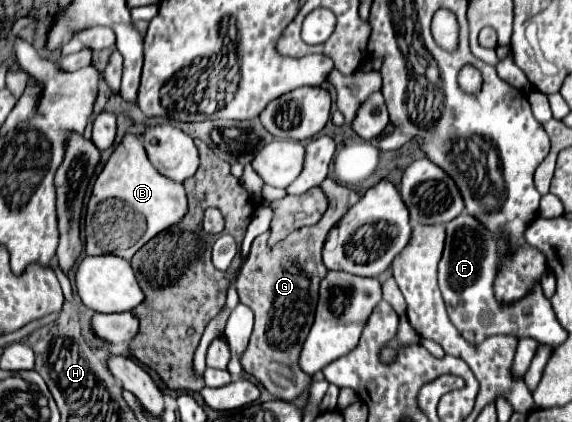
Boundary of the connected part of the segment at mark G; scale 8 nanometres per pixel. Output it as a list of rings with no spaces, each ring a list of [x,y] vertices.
[[[330,177],[324,179],[320,187],[330,201],[328,211],[324,213],[320,223],[290,233],[290,237],[280,241],[280,245],[276,245],[274,249],[268,247],[269,231],[258,235],[252,241],[244,269],[236,279],[240,303],[248,305],[256,317],[250,345],[242,357],[242,367],[246,373],[254,375],[272,395],[284,401],[294,401],[312,383],[312,377],[300,369],[298,357],[312,327],[314,309],[318,301],[318,283],[326,273],[326,267],[322,263],[322,247],[330,229],[360,199],[356,191],[336,183]]]

